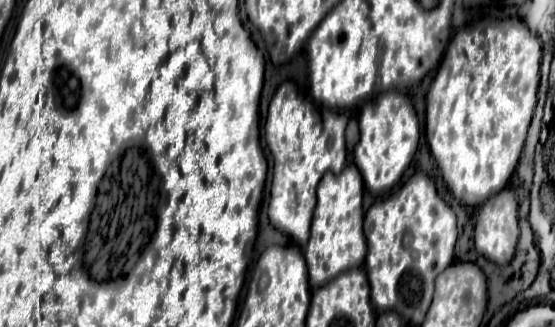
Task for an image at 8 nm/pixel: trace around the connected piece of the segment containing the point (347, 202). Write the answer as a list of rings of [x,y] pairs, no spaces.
[[[346,165],[338,175],[324,173],[316,191],[316,199],[310,241],[304,251],[312,287],[324,285],[350,267],[362,267],[366,257],[366,239],[362,233],[362,175],[356,165]]]

